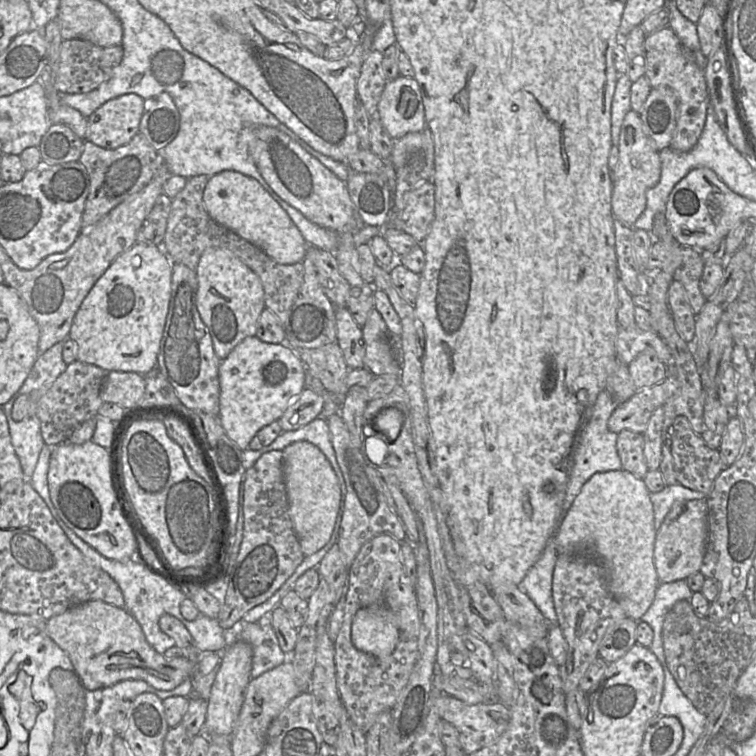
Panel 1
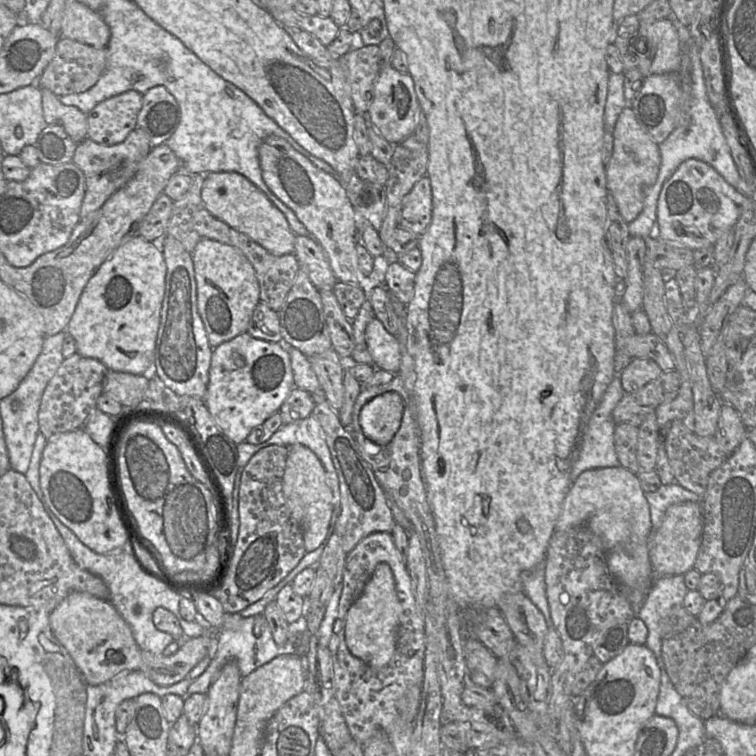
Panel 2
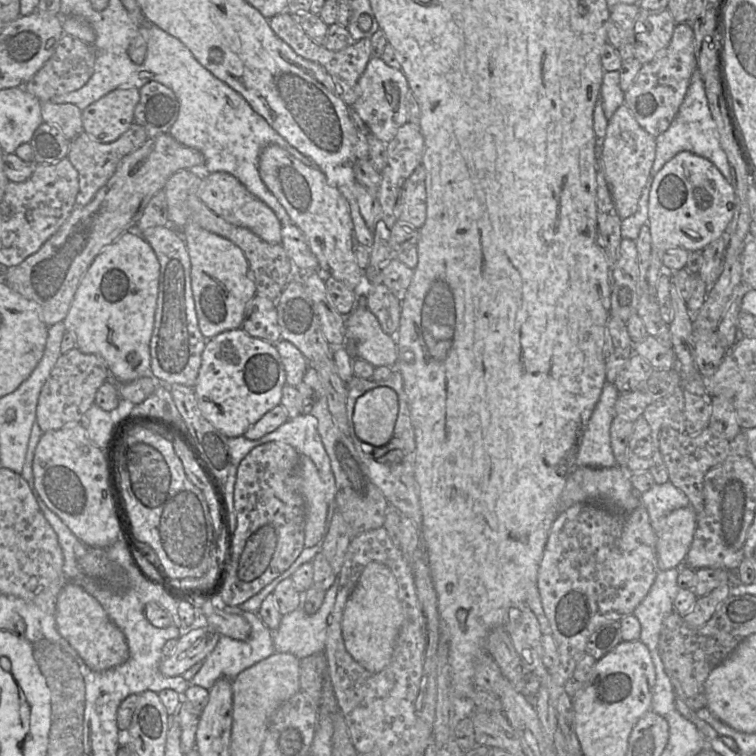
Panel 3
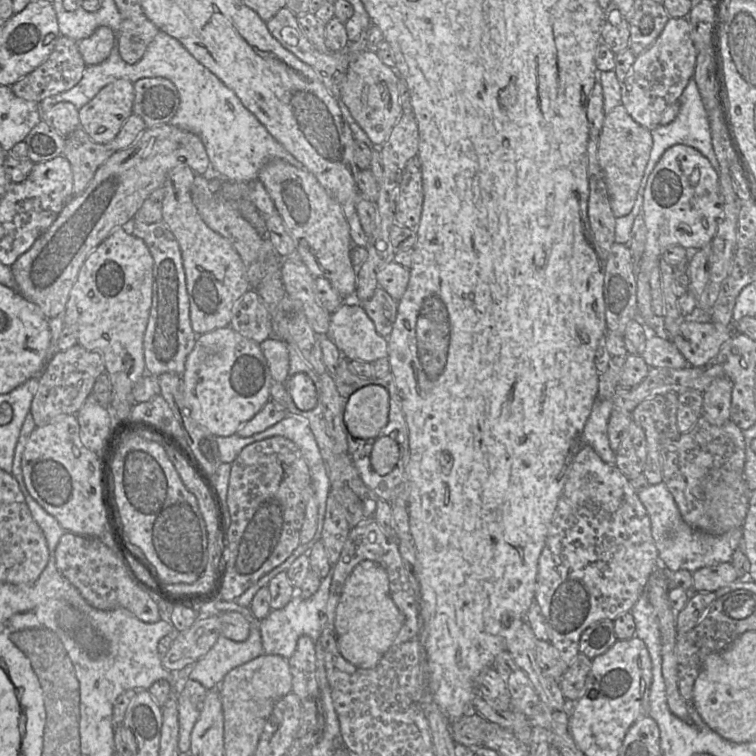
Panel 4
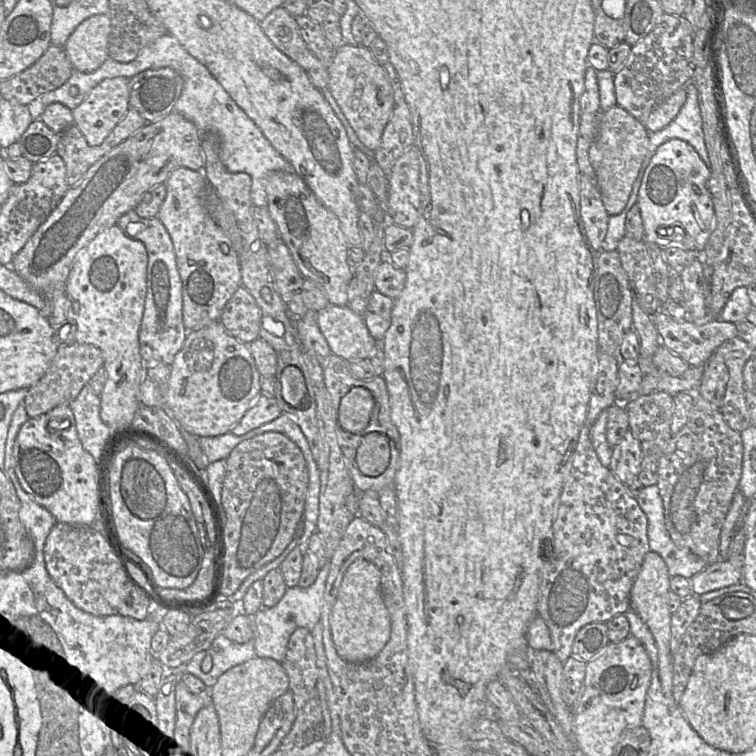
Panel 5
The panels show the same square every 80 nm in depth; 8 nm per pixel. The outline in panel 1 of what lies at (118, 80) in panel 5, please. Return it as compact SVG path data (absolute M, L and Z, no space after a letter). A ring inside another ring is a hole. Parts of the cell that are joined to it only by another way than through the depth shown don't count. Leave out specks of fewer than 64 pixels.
M128 93L110 99L87 117L86 140L115 149L127 144L138 132L144 99Z

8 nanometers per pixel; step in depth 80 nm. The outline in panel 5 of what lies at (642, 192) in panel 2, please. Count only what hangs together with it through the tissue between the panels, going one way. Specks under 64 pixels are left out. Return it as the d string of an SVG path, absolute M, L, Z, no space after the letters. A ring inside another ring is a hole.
M618 105L599 114L600 126L596 139L589 149L589 158L607 212L610 216L618 215L629 201L633 184L648 154L650 132L644 123Z

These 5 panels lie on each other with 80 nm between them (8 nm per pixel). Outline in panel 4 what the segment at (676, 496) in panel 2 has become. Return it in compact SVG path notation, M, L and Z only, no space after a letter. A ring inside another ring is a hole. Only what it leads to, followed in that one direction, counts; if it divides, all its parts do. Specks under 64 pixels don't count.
M664 483L650 485L638 494L651 523L651 533L658 550L659 561L668 574L686 570L692 574L699 569L731 562L734 551L742 546L743 528L733 528L722 535L712 535L688 526Z

